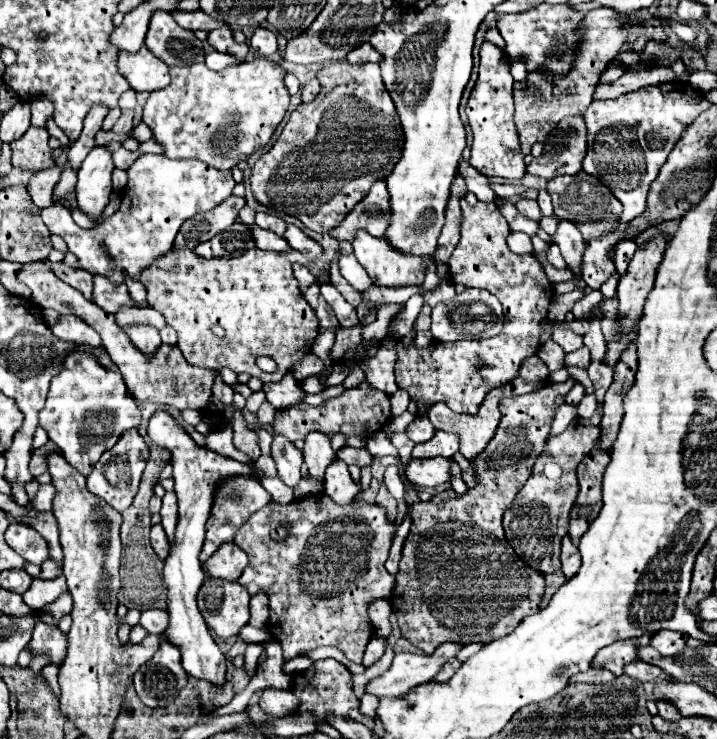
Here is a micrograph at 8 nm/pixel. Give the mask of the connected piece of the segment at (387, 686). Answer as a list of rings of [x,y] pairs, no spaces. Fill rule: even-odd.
[[[442,642],[434,654],[396,654],[392,666],[378,678],[374,678],[366,692],[378,698],[400,698],[406,696],[410,688],[436,678],[444,662],[462,650],[462,642]]]

